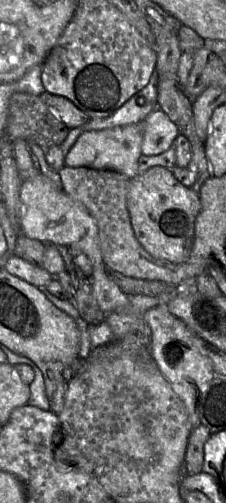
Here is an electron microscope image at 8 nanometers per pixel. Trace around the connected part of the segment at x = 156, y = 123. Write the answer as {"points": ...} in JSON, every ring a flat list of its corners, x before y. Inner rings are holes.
{"points":[[155,108,143,121,141,153,153,156,165,152,174,144,179,133,169,117,160,108]]}

